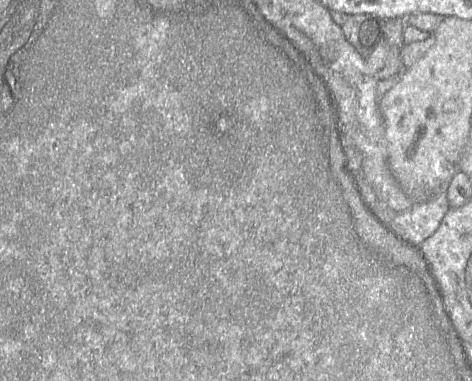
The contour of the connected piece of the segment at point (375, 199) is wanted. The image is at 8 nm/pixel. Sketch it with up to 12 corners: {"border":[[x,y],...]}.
{"border":[[357,79],[346,168],[376,218],[419,246],[450,206],[408,197],[388,164],[376,88]]}

